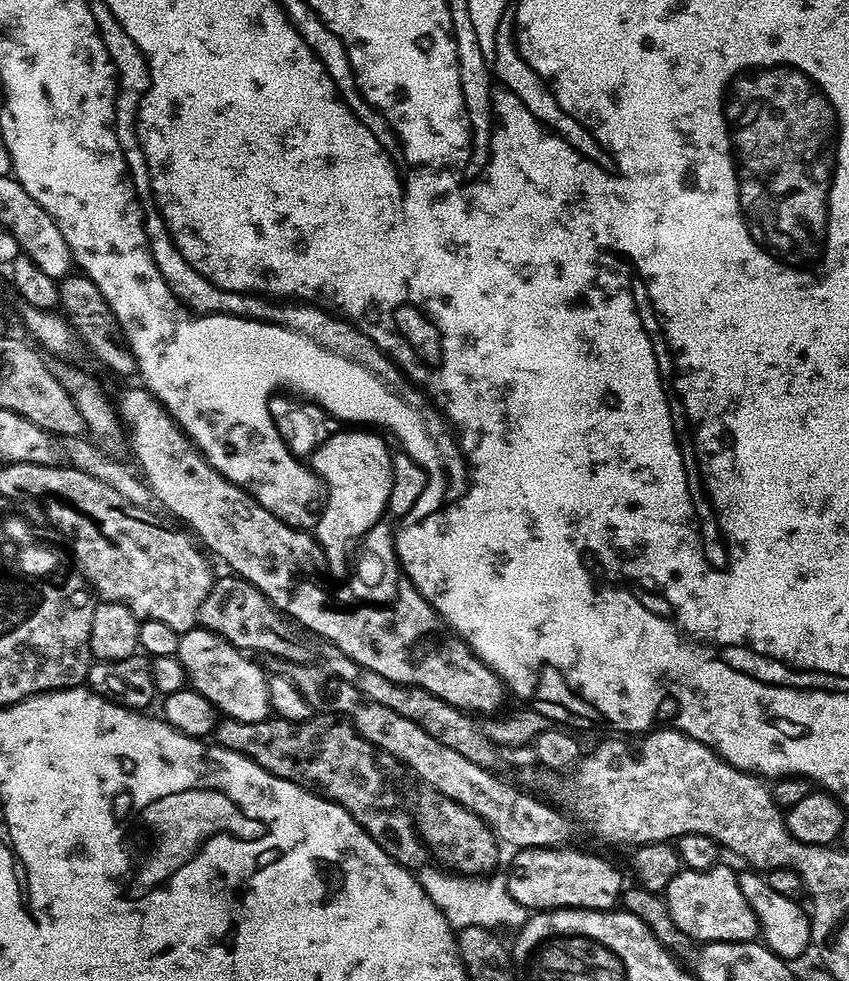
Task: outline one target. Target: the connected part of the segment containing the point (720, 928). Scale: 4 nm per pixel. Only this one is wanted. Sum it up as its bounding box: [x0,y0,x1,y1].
[663,862,760,945]

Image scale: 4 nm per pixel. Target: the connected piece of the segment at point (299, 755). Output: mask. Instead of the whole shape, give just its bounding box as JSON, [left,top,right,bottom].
[214,714,430,870]

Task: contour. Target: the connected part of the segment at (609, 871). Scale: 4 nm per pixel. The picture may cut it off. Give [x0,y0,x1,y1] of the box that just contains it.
[506,847,626,912]

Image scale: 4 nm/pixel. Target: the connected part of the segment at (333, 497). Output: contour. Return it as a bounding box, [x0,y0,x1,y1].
[309,430,393,578]

